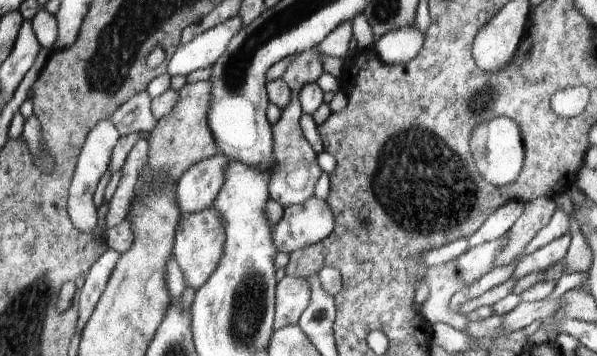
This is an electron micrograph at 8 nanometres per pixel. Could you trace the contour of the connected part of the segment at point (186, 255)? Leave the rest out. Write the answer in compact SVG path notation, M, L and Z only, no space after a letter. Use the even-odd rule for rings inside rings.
M214 207L181 217L175 229L172 253L178 267L182 269L182 277L186 279L186 287L192 287L196 291L208 281L208 277L214 273L218 261L224 255L224 243L226 243L224 223L220 219L220 213Z

